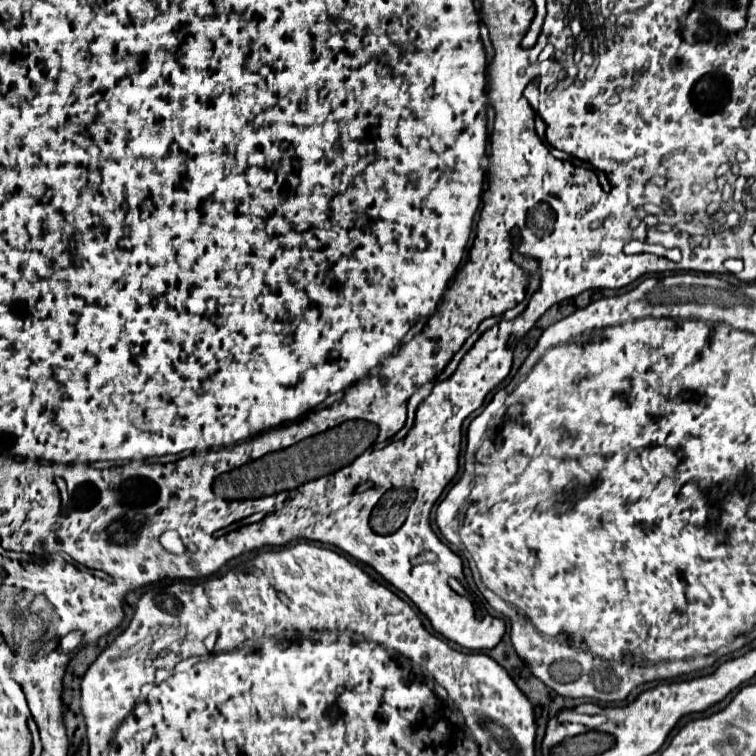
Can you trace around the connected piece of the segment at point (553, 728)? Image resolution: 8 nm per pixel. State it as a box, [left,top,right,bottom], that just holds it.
[541,717,587,750]

